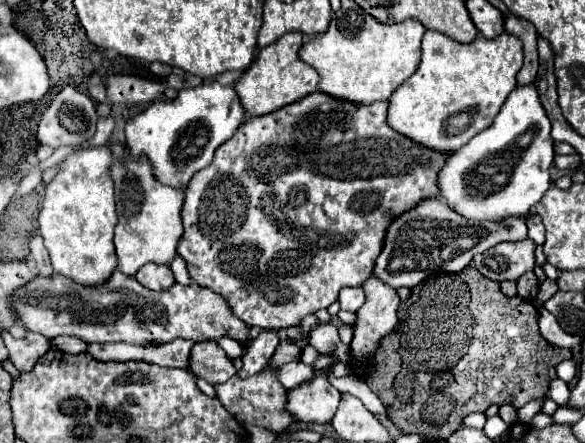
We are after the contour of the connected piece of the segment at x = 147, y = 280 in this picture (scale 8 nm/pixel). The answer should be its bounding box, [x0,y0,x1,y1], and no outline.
[137,264,175,292]

